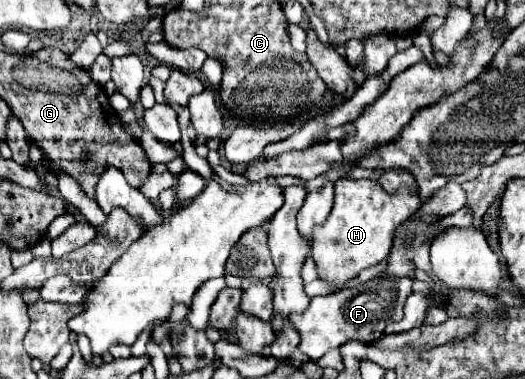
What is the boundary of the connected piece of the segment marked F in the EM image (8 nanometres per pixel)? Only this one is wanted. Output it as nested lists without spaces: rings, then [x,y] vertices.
[[[377,277],[367,281],[365,285],[351,287],[351,289],[341,289],[337,293],[329,293],[325,297],[313,297],[309,301],[309,307],[305,313],[293,313],[289,321],[293,321],[293,327],[297,329],[301,341],[299,349],[311,359],[317,361],[321,359],[329,349],[337,349],[341,343],[349,339],[357,339],[363,343],[373,343],[381,339],[383,329],[387,323],[399,321],[403,317],[403,303],[407,295],[411,293],[411,283],[413,279],[405,277]]]

